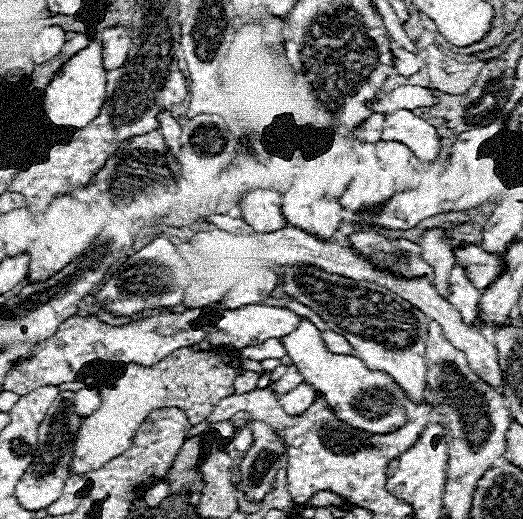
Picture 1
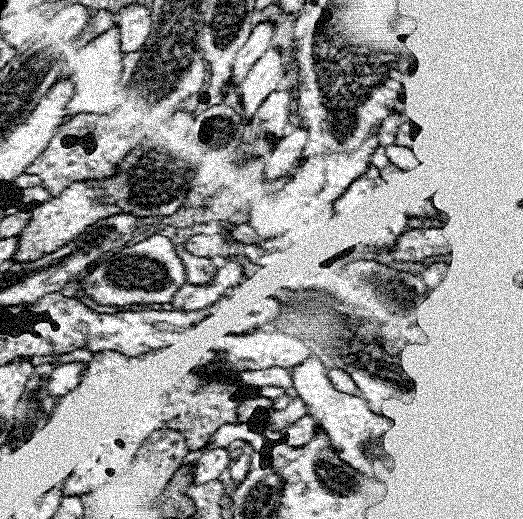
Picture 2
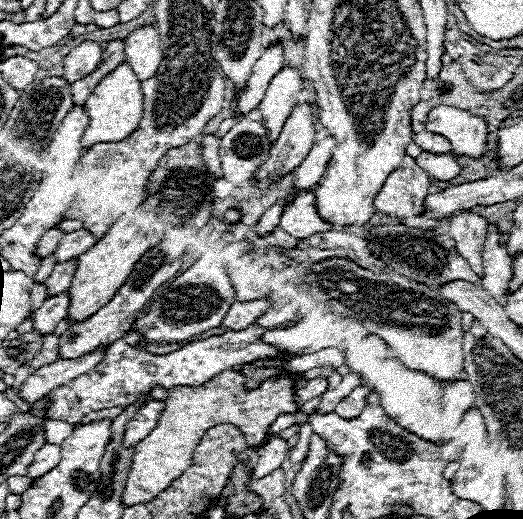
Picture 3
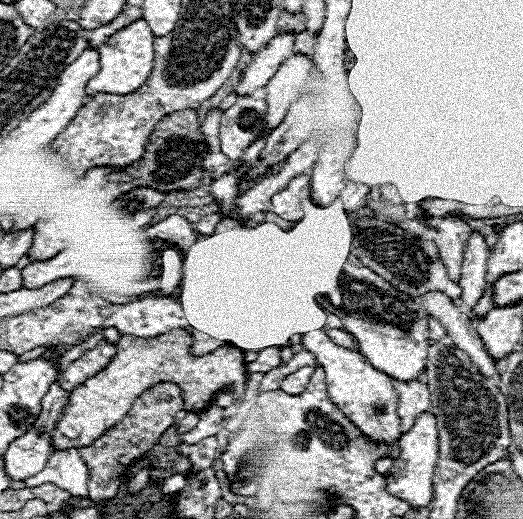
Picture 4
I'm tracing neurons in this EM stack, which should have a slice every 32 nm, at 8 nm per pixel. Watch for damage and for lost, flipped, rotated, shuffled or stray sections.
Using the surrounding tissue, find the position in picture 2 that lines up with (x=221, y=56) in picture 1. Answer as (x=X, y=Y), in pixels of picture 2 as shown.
(x=239, y=45)

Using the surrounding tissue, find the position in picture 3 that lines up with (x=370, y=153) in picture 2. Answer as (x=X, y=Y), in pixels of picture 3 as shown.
(x=400, y=144)

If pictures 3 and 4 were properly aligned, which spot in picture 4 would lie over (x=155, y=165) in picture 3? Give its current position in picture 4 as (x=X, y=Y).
(x=156, y=123)

